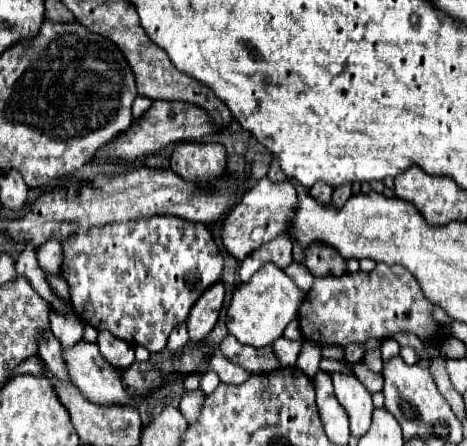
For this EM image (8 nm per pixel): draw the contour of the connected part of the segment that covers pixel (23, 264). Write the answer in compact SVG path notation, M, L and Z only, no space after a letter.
M26 244L26 248L22 250L22 254L16 260L16 272L18 276L28 278L30 286L50 304L54 310L64 313L67 309L67 303L62 298L56 296L50 286L44 280L44 270L40 268L38 260L36 260L36 248L32 244Z

